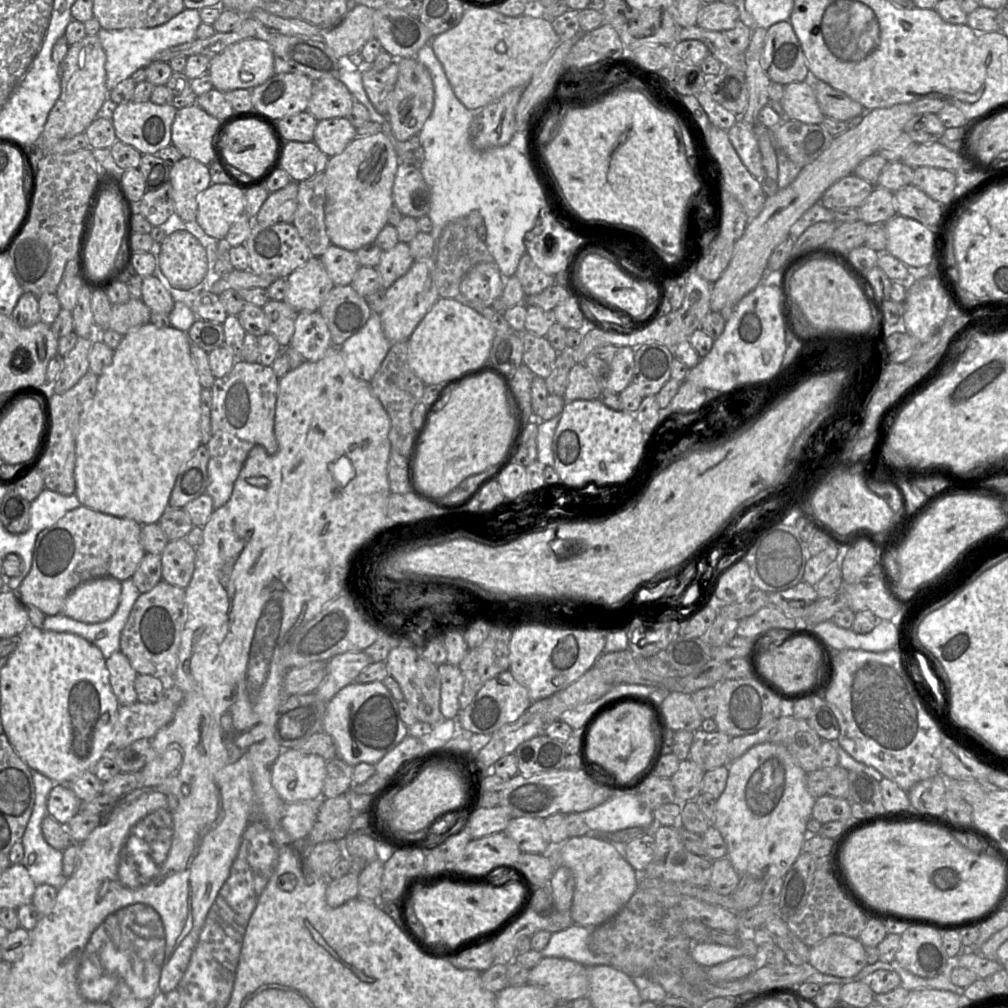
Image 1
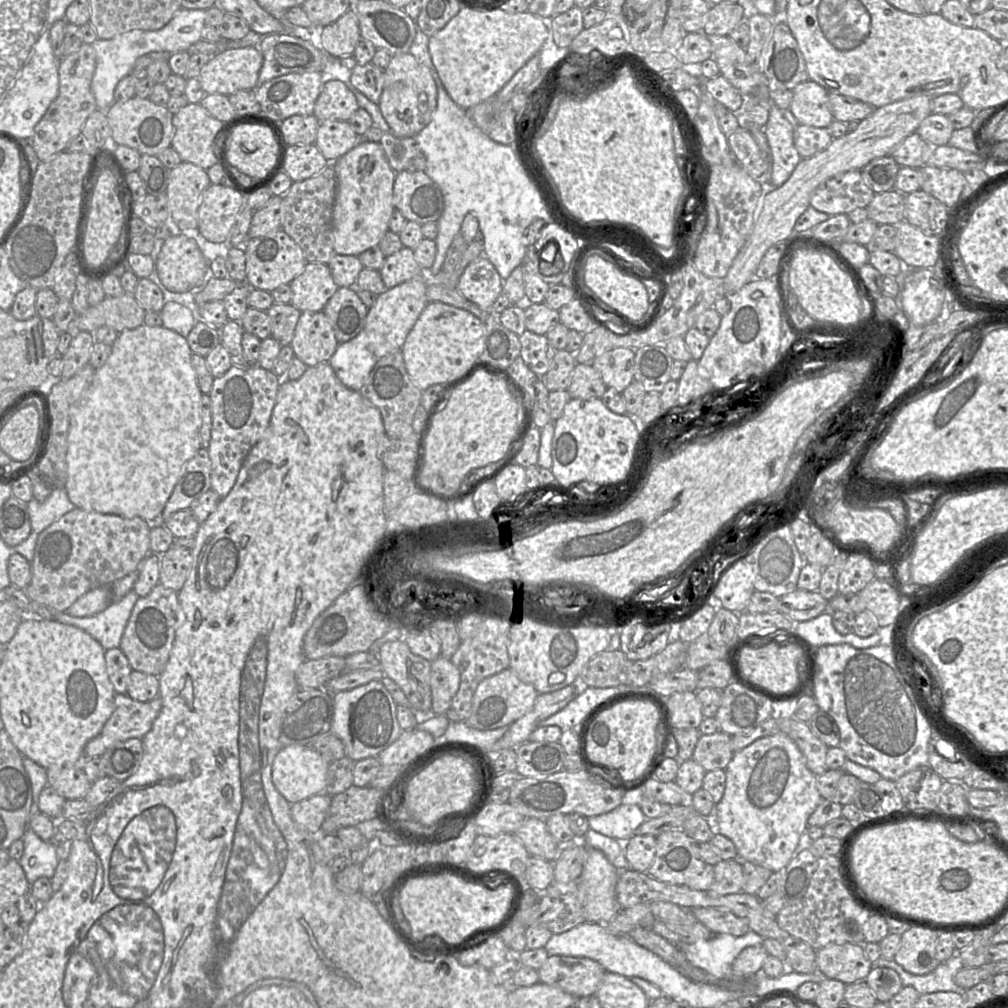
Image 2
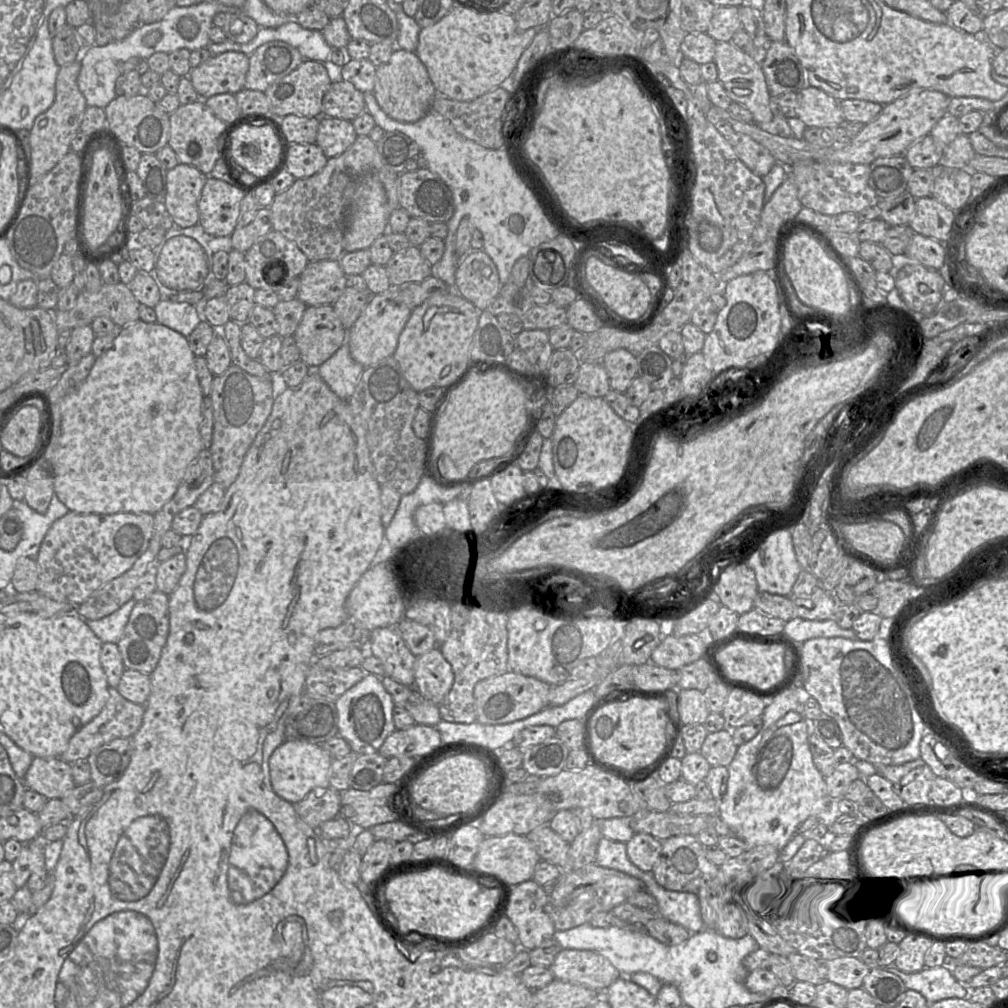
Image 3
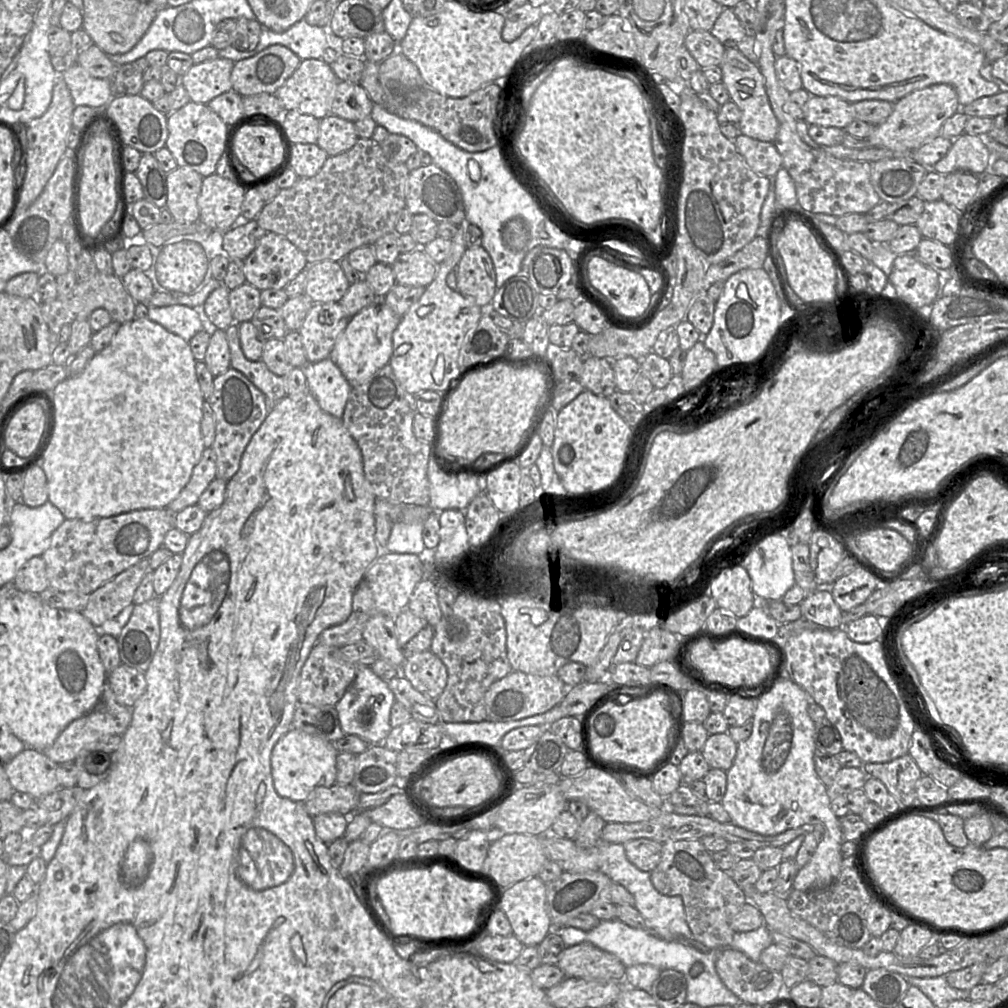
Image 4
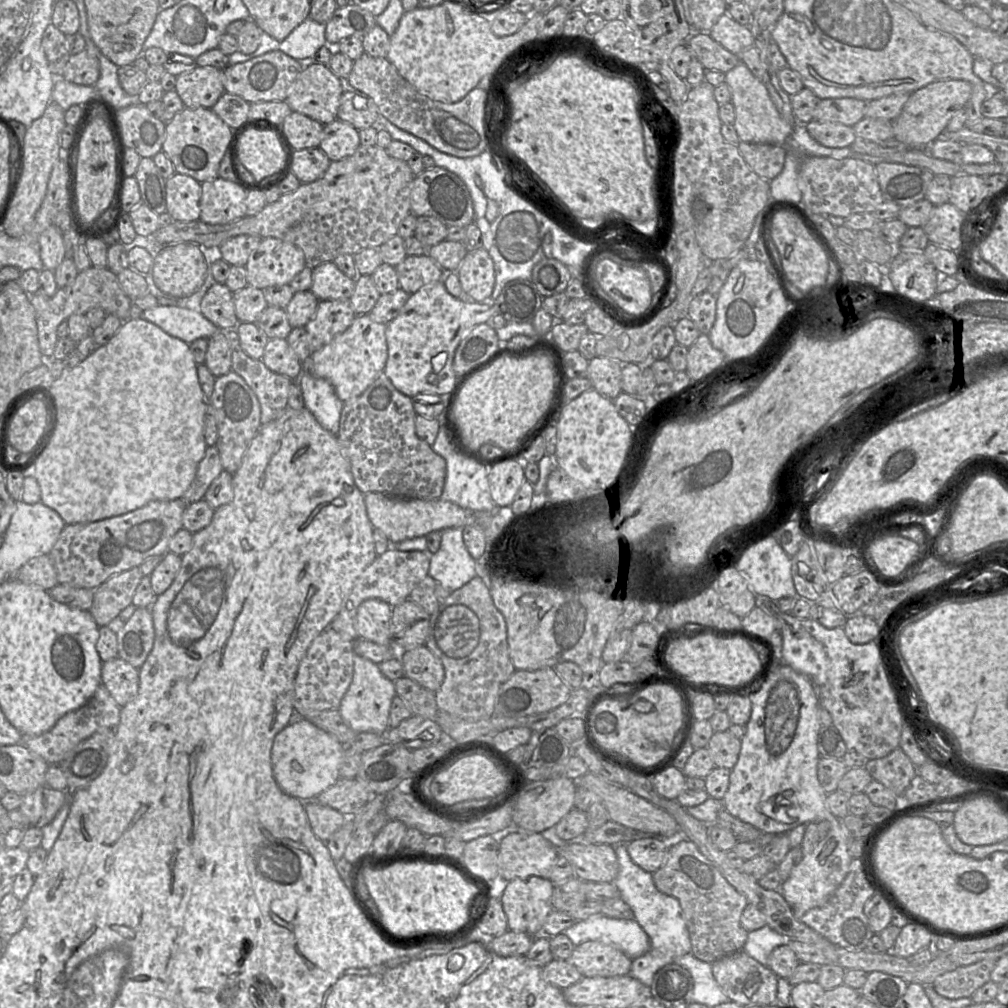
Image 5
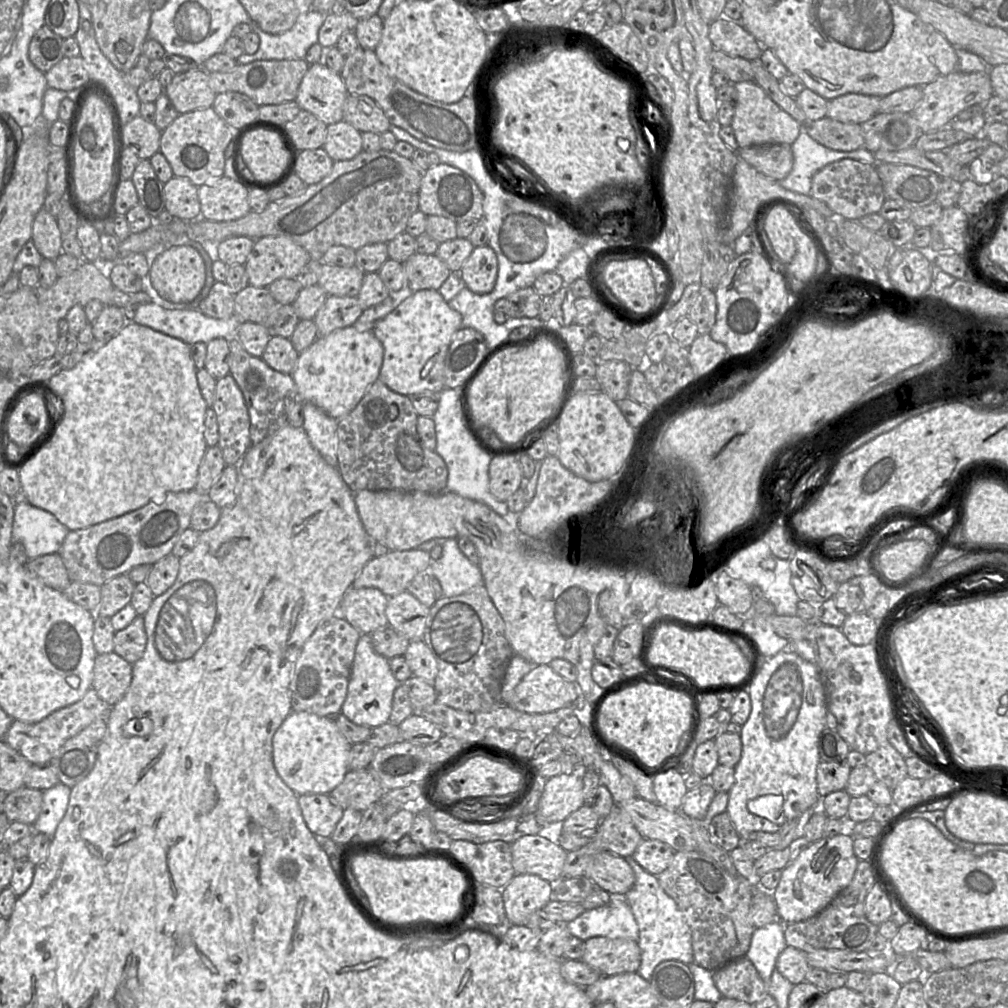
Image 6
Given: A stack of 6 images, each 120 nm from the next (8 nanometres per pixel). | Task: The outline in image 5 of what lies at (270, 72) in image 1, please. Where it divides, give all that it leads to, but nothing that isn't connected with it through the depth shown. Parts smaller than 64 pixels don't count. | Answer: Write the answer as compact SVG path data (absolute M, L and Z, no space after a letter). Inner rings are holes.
M197 66L176 78L174 90L187 108L212 108L225 92L223 70L212 66Z

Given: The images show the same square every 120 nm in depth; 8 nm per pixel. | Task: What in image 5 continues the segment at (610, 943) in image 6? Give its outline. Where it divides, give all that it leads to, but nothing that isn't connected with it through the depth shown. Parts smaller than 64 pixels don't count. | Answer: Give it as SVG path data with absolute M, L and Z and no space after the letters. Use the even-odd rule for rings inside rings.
M587 941L575 946L567 959L583 977L630 975L632 960L621 950L600 941Z

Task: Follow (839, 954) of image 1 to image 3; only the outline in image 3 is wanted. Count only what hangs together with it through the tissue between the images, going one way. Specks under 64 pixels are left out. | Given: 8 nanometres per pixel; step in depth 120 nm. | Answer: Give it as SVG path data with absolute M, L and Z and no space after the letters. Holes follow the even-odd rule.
M857 956L838 957L826 961L827 980L847 990L863 986L871 967Z

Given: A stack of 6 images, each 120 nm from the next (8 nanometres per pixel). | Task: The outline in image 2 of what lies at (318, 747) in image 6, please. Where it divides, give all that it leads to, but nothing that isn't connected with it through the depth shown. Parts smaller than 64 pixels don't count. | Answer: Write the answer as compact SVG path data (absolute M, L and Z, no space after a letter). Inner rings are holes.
M311 746L283 747L272 765L272 781L290 803L325 793L329 763Z

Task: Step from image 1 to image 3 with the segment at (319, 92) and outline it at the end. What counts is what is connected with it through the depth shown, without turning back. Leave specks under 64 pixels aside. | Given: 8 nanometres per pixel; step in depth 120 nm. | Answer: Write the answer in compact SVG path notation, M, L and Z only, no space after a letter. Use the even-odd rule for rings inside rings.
M334 81L322 100L322 116L353 121L365 110L363 92L348 81Z

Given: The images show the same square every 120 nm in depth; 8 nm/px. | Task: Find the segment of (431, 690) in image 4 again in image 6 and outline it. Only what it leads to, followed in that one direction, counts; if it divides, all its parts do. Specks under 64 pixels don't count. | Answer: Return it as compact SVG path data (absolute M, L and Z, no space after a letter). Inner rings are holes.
M412 640L404 654L412 676L433 685L438 673L435 657L423 640Z

